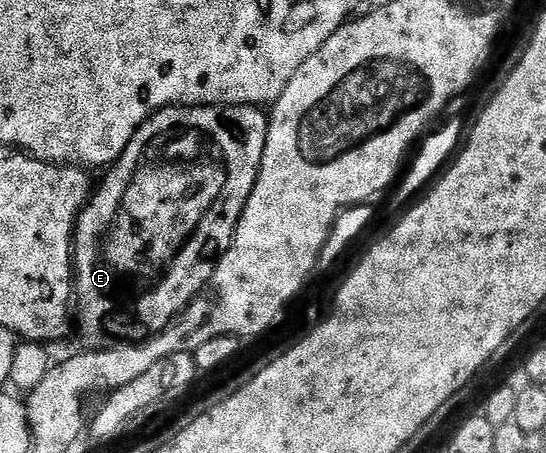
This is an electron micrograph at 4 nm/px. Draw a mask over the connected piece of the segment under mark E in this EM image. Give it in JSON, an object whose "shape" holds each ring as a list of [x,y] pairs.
{"shape":[[[165,106],[163,110],[157,110],[143,126],[139,126],[125,152],[103,173],[106,175],[103,176],[102,183],[93,187],[90,200],[80,212],[78,223],[74,225],[73,301],[76,303],[76,334],[78,330],[87,347],[109,348],[115,344],[141,344],[168,328],[168,324],[172,324],[205,291],[218,267],[218,259],[232,244],[238,221],[248,204],[248,196],[252,196],[252,188],[264,160],[264,144],[268,140],[269,127],[267,111],[260,106]]]}

